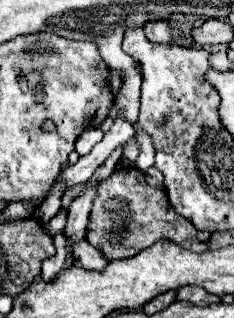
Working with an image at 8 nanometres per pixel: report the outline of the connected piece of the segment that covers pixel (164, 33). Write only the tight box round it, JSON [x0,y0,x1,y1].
[144,20,170,42]

